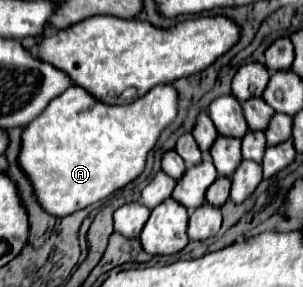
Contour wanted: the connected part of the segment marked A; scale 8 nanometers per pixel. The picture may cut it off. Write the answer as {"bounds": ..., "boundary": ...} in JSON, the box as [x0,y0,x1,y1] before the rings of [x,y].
{"bounds":[19,85,179,217],"boundary":[[[73,85],[25,127],[19,165],[33,181],[37,199],[47,213],[65,217],[137,179],[149,151],[177,113],[179,93],[173,85],[157,85],[127,105],[107,105],[87,89]]]}

